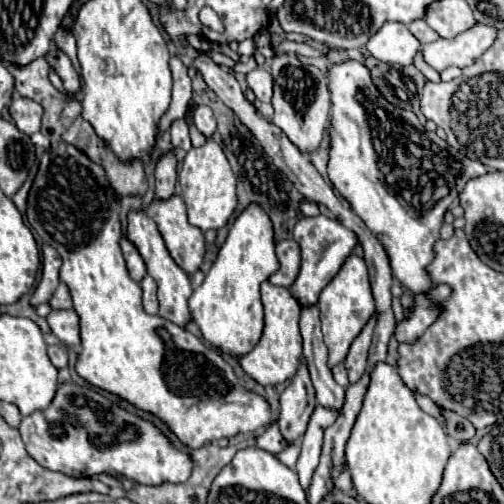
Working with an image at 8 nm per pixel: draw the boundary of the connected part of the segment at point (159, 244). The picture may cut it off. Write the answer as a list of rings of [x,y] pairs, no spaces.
[[[131,211],[129,213],[129,225],[127,225],[127,237],[129,241],[139,249],[141,257],[145,259],[147,265],[147,273],[157,281],[157,299],[159,299],[159,315],[167,317],[169,321],[173,321],[179,327],[185,327],[191,321],[191,313],[187,307],[187,299],[193,293],[193,287],[189,291],[189,275],[173,261],[173,257],[169,255],[163,237],[155,225],[155,221],[151,221],[151,217],[147,217],[143,211]]]

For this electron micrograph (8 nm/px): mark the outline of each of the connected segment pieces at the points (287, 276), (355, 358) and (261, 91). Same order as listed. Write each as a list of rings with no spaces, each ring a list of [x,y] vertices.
[[[285,239],[277,243],[277,259],[281,263],[279,271],[275,271],[269,277],[269,283],[279,285],[279,287],[291,287],[297,273],[299,273],[299,265],[301,265],[301,257],[299,257],[301,249],[293,239]]]
[[[375,317],[369,319],[369,323],[363,327],[363,331],[351,343],[351,349],[349,349],[347,357],[345,357],[349,383],[357,383],[361,379],[361,375],[367,371],[367,351],[369,351],[369,345],[371,345],[375,321],[377,321]]]
[[[257,67],[253,71],[247,73],[247,85],[249,89],[255,93],[255,97],[259,101],[265,101],[269,103],[271,101],[271,95],[273,95],[273,79],[271,79],[271,73]]]

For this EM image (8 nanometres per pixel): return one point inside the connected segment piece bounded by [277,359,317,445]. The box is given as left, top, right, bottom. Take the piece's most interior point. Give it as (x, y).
(298, 401)

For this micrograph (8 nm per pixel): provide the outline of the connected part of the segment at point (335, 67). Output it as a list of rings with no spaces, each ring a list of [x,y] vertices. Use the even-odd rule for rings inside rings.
[[[355,59],[331,63],[327,69],[327,81],[331,91],[331,121],[327,127],[327,175],[335,191],[351,205],[351,209],[365,221],[371,233],[381,241],[385,253],[389,255],[393,277],[407,291],[411,291],[413,305],[409,309],[409,315],[401,323],[397,323],[393,337],[397,339],[397,343],[415,343],[441,313],[441,301],[429,297],[429,291],[435,289],[435,283],[427,273],[427,265],[435,259],[433,245],[439,239],[443,215],[449,205],[459,197],[465,183],[487,173],[487,167],[481,161],[471,161],[467,155],[459,153],[457,149],[451,149],[451,145],[439,139],[437,133],[427,131],[413,111],[405,111],[389,103],[373,85],[371,71],[365,63]]]

